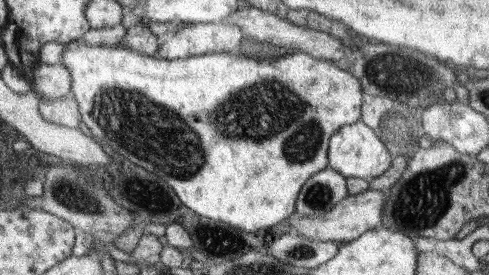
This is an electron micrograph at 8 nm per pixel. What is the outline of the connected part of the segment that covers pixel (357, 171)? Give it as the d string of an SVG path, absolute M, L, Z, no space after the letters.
M359 120L353 124L341 126L335 131L335 136L331 136L330 148L327 149L329 158L329 168L336 170L345 177L355 178L375 178L387 172L394 160L386 143L375 134L371 126L367 126Z

